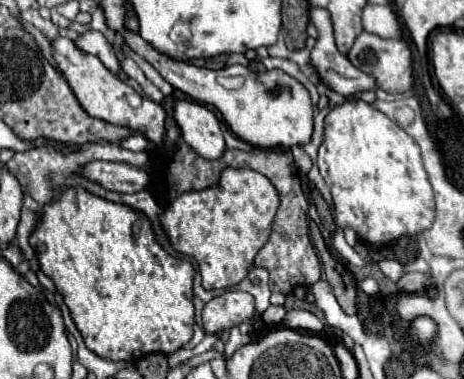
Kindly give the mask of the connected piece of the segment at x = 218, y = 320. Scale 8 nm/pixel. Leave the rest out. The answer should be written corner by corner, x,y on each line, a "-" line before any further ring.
227,291
205,305
203,329
207,335
219,335
221,331
247,323
253,317
255,317
253,297
245,291

